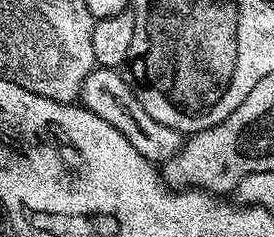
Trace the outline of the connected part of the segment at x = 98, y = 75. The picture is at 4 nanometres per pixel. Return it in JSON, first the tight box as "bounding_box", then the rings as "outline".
{"bounding_box":[79,67,185,165],"outline":[[[115,67],[92,68],[92,72],[82,81],[80,90],[79,106],[86,108],[94,117],[102,117],[102,121],[107,121],[109,125],[114,125],[142,157],[146,157],[157,165],[162,165],[174,157],[174,153],[180,151],[180,146],[184,143],[185,136],[178,129],[170,129],[170,125],[162,125],[162,121],[154,121],[146,109],[142,109],[142,101],[134,97],[130,85],[124,79],[123,74]]]}

